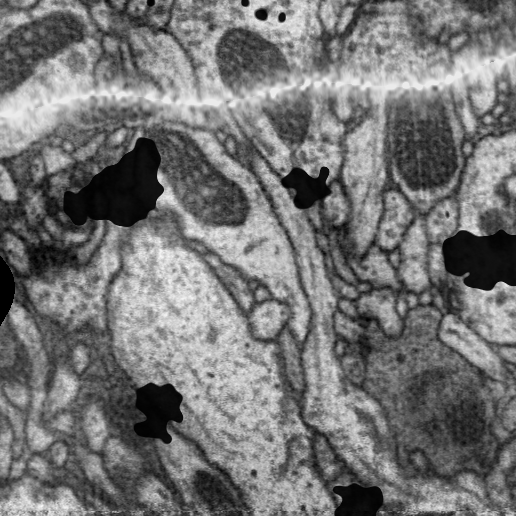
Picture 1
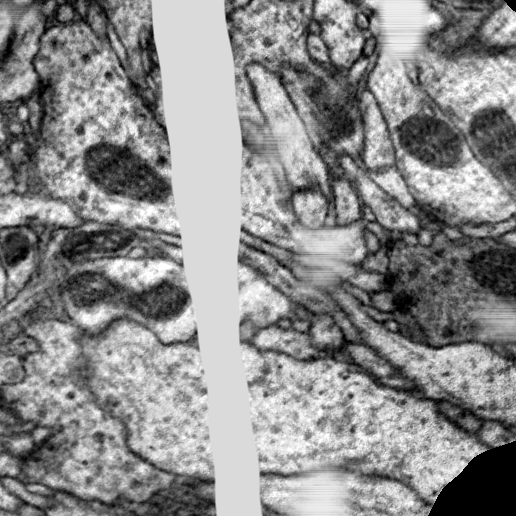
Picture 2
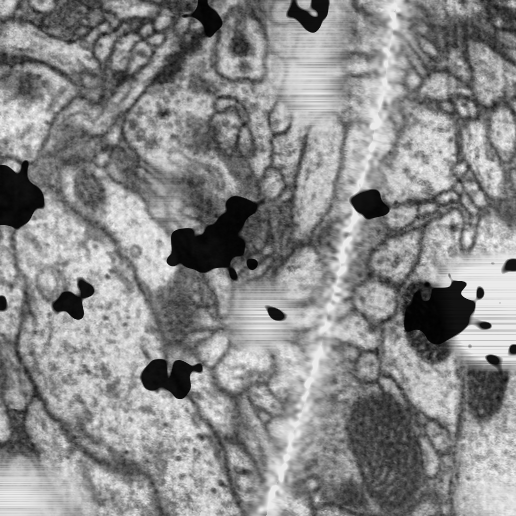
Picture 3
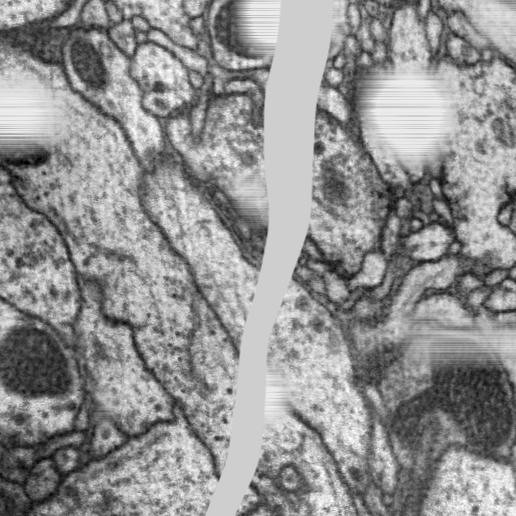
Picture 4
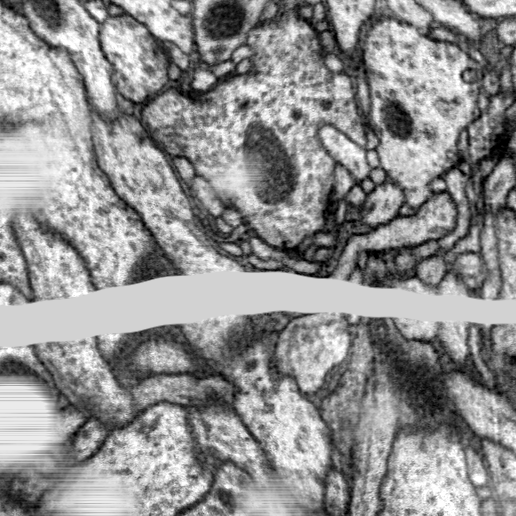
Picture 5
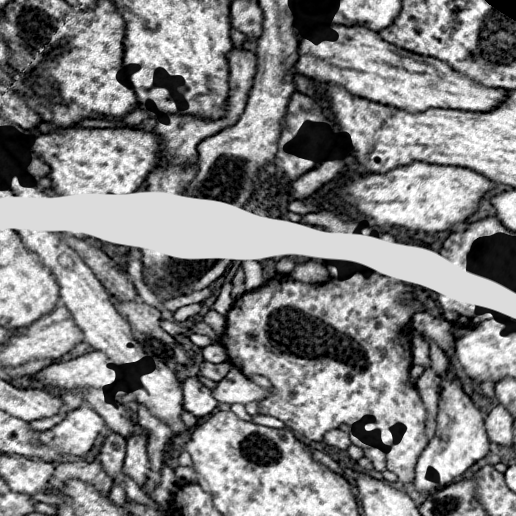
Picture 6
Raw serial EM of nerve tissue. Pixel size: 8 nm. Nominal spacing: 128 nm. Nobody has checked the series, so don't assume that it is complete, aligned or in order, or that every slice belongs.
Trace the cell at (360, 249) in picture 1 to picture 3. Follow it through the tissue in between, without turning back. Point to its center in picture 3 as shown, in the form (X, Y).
(323, 141)

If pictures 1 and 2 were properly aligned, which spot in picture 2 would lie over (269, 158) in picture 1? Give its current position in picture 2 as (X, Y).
(172, 234)

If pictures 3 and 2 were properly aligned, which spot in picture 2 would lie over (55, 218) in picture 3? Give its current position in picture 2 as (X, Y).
(62, 326)

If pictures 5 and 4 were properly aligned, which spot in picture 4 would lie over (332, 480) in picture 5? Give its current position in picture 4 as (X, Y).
(386, 470)

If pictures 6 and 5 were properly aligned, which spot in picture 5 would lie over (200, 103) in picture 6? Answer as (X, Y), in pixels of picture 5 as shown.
(191, 409)

